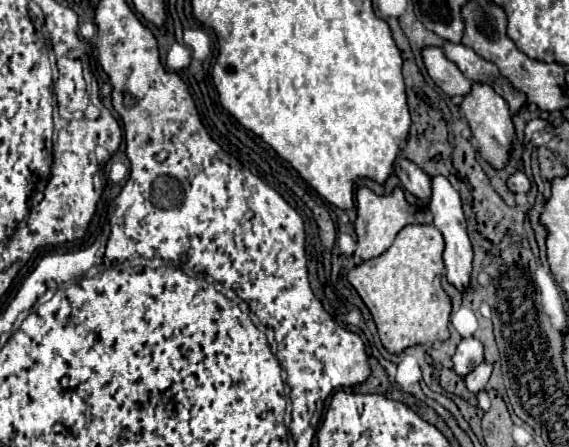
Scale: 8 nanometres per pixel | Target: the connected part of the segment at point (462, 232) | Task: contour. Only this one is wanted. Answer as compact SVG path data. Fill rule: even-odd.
M432 176L430 178L432 184L432 196L428 200L428 210L434 216L434 226L442 232L446 248L444 248L444 266L446 266L446 278L450 284L454 284L458 290L466 288L470 284L470 274L472 274L472 244L468 240L466 234L466 220L462 214L462 202L460 202L460 194L452 188L452 184L448 182L448 178L444 176Z

